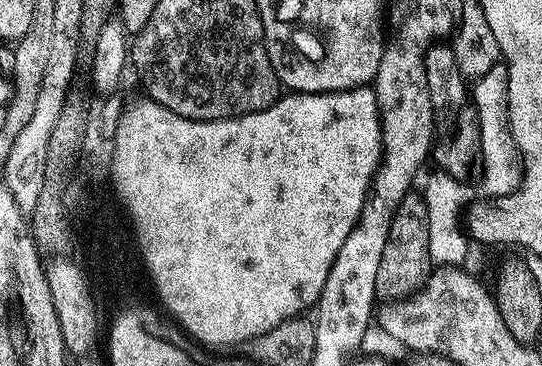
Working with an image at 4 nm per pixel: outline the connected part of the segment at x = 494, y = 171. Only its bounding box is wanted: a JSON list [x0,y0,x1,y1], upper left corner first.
[470,66,522,197]

